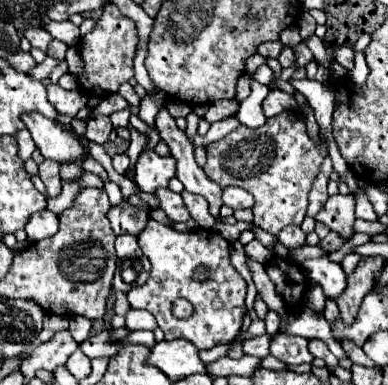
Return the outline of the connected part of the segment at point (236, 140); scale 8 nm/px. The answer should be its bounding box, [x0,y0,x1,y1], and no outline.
[204,111,328,235]

